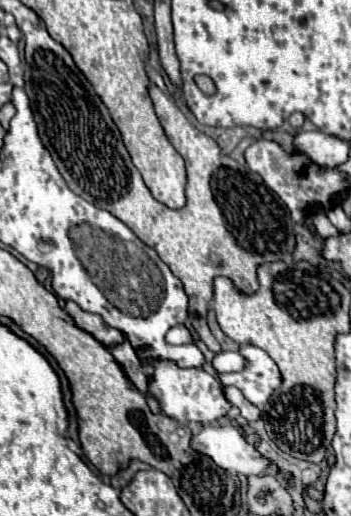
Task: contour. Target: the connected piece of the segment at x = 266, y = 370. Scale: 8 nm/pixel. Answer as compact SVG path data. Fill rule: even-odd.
M241 347L241 353L247 355L247 367L239 373L223 373L221 383L235 385L249 403L263 407L273 391L281 385L281 371L275 361L257 347Z

